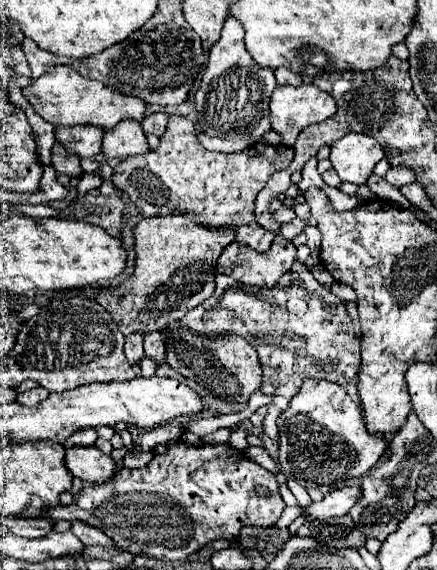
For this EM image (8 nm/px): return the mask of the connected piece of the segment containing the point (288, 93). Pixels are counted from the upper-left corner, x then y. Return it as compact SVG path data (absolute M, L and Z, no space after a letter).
M301 84L297 88L295 86L277 86L273 90L271 102L269 102L269 122L271 122L271 128L283 136L283 144L293 146L297 134L303 128L331 118L335 114L335 110L337 110L337 104L335 104L333 96L319 90L313 84Z

